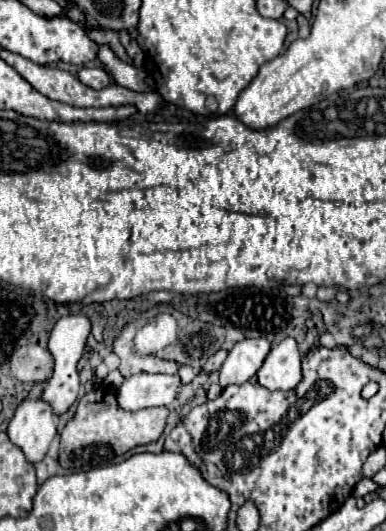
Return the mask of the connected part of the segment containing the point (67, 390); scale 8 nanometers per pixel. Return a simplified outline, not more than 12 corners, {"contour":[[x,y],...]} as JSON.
{"contour":[[61,317],[49,337],[55,369],[39,399],[63,415],[79,393],[77,361],[91,323]]}

